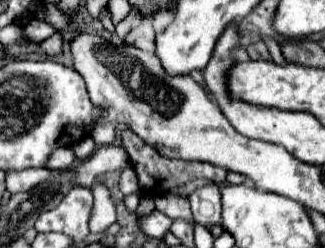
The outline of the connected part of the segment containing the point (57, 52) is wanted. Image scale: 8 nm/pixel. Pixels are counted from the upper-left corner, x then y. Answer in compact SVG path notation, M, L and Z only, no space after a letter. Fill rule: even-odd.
M54 33L50 39L46 39L46 41L42 41L40 43L40 49L44 51L44 53L48 53L50 57L54 57L56 61L60 61L60 57L62 57L62 35L60 33Z

